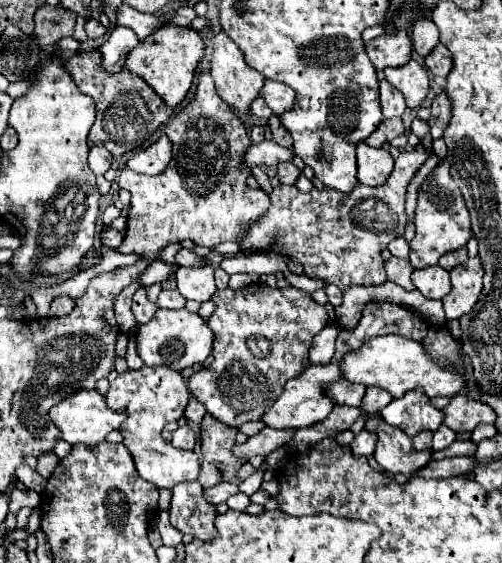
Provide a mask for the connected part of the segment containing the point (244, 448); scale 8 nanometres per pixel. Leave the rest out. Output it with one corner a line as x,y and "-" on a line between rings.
264,427
260,433
252,435
244,445
236,445
234,457
238,457
238,459
250,459
254,455
266,457
270,451
286,445
292,437
294,437
294,429
292,431
278,431
278,429

